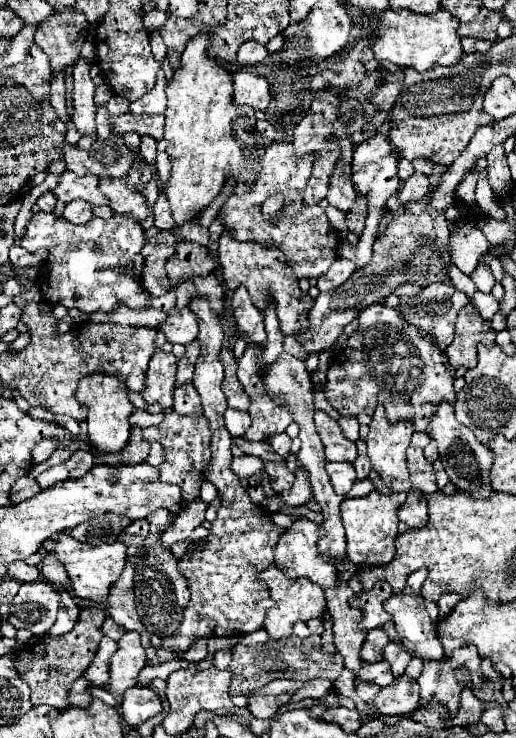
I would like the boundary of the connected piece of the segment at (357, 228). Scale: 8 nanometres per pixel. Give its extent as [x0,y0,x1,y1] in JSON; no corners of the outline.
[347,195,367,237]

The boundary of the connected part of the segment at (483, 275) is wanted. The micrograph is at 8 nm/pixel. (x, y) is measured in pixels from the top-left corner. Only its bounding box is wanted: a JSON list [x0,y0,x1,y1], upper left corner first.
[471,263,495,293]

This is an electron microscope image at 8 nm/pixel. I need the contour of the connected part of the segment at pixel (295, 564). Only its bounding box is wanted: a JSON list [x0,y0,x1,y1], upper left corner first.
[275,517,337,589]

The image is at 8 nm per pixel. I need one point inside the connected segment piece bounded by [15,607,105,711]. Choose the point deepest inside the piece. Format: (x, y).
(51, 668)

